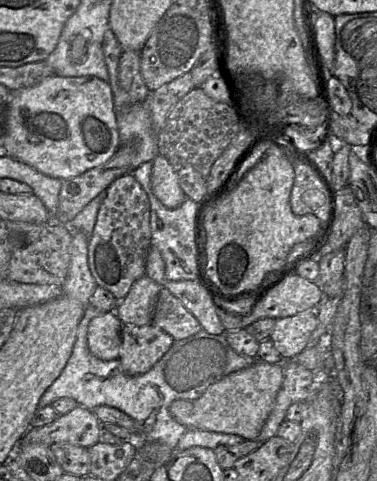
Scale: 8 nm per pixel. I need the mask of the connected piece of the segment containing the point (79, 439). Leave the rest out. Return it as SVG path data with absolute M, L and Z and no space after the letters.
M77 406L41 427L32 427L20 439L21 445L42 443L48 446L69 443L89 448L99 443L101 422L92 410Z

